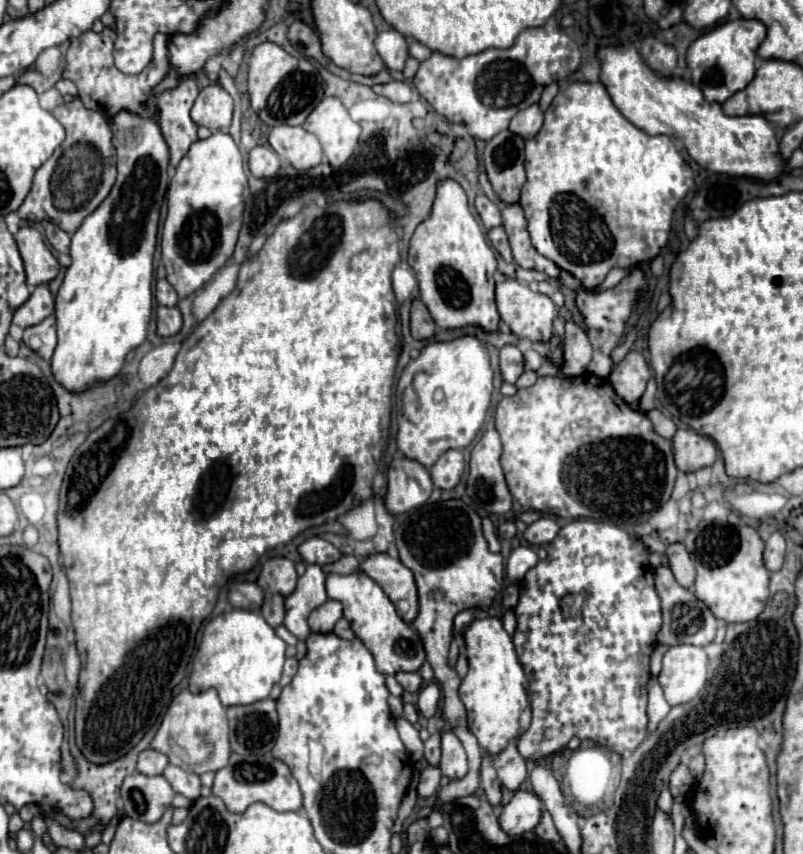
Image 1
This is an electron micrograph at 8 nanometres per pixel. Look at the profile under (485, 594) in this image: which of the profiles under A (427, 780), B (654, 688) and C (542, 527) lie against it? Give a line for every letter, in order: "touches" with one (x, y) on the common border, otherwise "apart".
A: touches (437, 791)
B: apart
C: apart

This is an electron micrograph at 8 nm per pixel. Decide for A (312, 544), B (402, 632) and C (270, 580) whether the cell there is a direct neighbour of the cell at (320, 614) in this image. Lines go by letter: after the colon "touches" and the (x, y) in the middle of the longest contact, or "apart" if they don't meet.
A: apart
B: touches (341, 604)
C: apart

